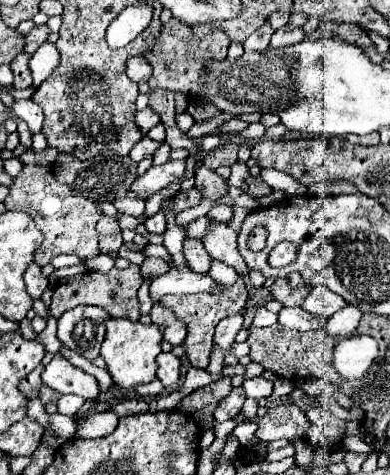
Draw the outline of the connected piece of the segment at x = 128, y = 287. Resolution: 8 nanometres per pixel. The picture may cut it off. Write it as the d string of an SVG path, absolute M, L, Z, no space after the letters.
M131 264L125 270L119 268L111 268L109 272L83 272L77 276L69 276L59 280L55 292L53 292L53 302L51 302L51 316L59 318L65 310L71 310L79 304L95 304L99 308L103 308L109 316L115 318L131 318L131 320L139 320L139 300L137 300L137 290L143 284L143 278L139 274L139 268L135 264Z

